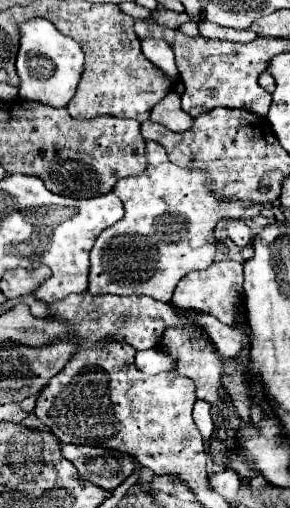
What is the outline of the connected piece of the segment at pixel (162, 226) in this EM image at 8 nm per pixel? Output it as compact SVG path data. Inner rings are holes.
M147 141L147 173L137 177L121 179L113 193L123 201L125 215L117 225L111 225L101 233L91 249L91 269L89 269L89 289L93 295L115 293L115 295L149 295L157 301L171 301L173 289L181 277L185 277L191 269L205 269L215 259L215 225L223 217L243 217L249 207L255 207L253 201L227 201L215 197L207 185L207 169L183 169L167 159L165 149Z

